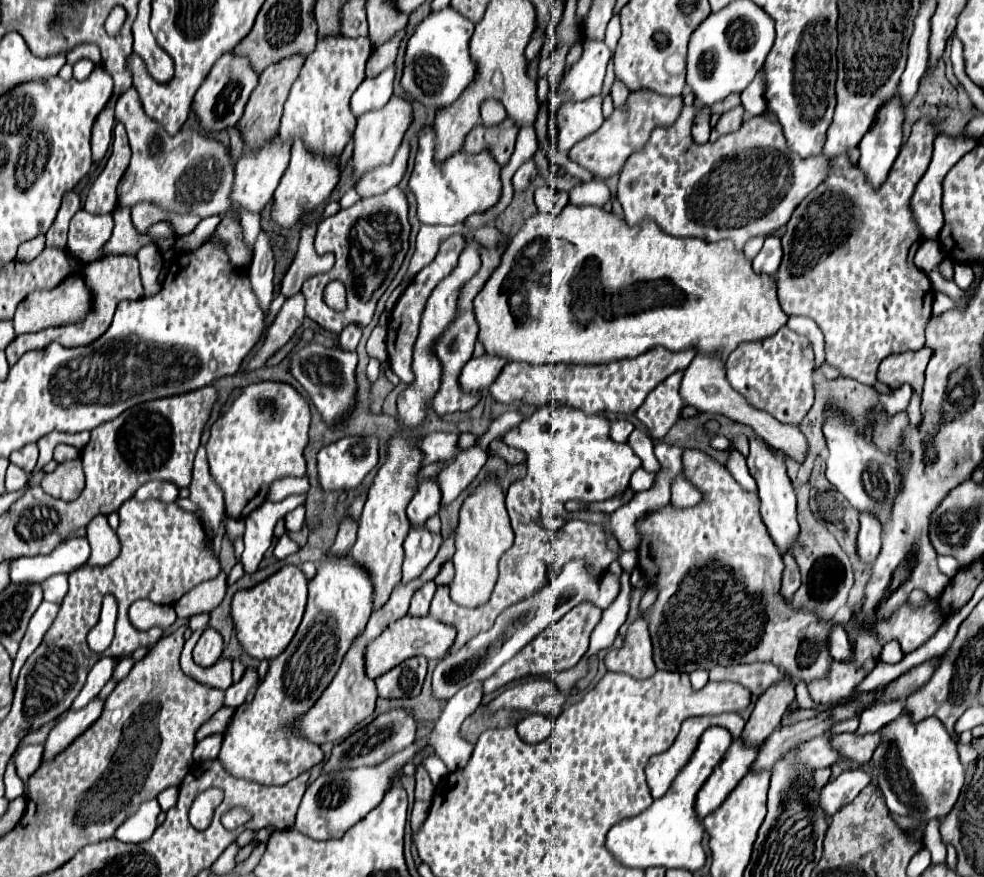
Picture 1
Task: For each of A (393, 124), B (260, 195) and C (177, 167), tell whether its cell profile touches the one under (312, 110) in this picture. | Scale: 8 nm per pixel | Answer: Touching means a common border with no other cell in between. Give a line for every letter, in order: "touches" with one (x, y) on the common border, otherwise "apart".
A: touches (354, 128)
B: touches (282, 140)
C: apart

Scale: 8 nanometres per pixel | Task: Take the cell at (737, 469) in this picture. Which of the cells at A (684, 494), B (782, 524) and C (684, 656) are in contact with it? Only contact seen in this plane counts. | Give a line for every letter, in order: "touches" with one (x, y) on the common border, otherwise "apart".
A: apart
B: touches (751, 475)
C: touches (738, 482)

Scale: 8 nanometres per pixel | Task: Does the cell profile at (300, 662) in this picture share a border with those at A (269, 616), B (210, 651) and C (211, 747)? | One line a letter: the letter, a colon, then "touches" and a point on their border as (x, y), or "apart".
A: touches (299, 623)
B: apart
C: touches (221, 745)

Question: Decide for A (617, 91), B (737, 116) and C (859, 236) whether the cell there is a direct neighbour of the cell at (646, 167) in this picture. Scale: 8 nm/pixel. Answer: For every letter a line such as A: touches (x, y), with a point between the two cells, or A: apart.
A: apart
B: touches (730, 132)
C: touches (810, 192)

